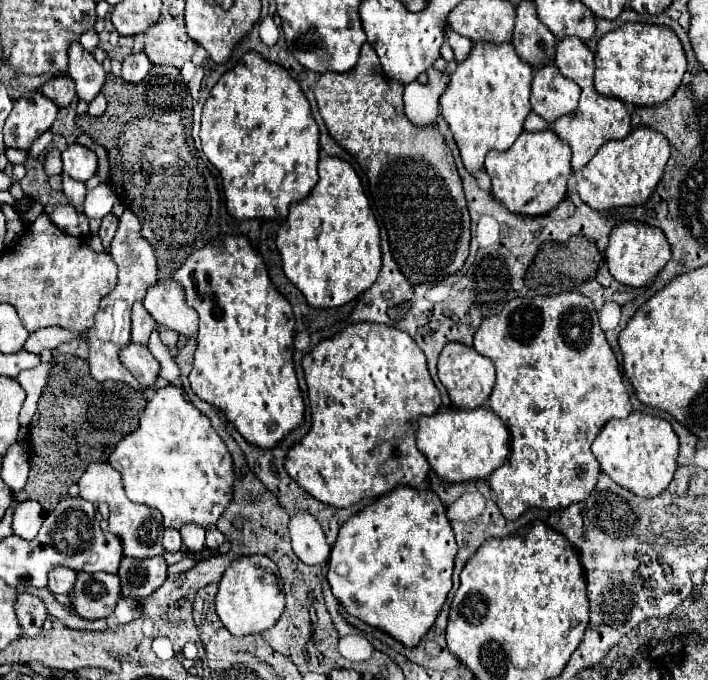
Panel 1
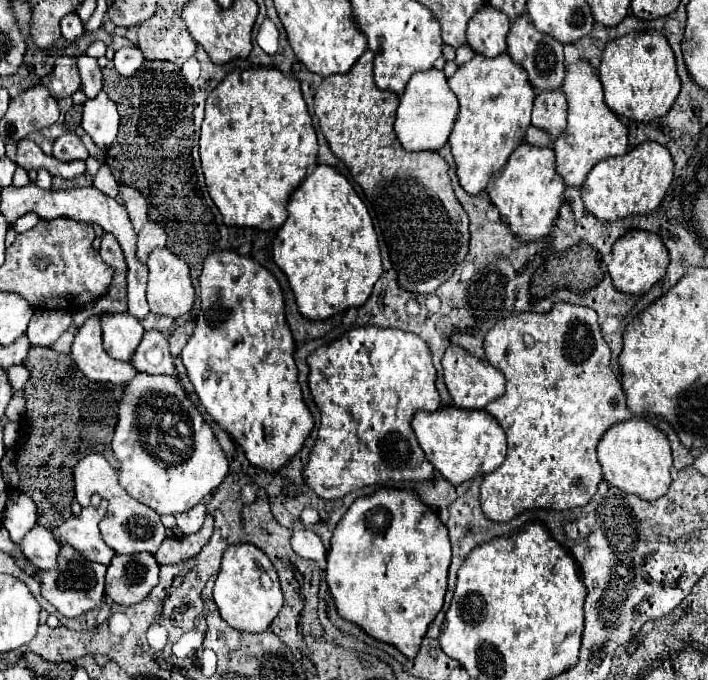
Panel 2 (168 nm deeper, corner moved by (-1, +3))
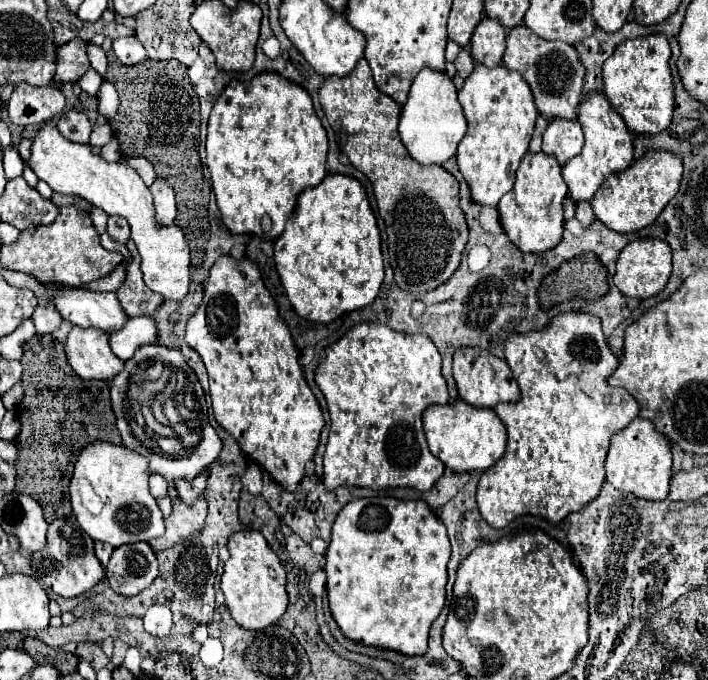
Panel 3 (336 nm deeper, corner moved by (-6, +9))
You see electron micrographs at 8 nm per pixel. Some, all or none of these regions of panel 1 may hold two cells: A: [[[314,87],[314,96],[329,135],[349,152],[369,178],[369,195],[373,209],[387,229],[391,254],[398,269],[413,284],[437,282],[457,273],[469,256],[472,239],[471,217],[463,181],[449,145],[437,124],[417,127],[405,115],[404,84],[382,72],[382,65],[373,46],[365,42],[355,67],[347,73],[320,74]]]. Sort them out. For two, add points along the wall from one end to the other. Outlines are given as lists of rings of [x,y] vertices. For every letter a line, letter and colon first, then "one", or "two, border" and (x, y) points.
A: one

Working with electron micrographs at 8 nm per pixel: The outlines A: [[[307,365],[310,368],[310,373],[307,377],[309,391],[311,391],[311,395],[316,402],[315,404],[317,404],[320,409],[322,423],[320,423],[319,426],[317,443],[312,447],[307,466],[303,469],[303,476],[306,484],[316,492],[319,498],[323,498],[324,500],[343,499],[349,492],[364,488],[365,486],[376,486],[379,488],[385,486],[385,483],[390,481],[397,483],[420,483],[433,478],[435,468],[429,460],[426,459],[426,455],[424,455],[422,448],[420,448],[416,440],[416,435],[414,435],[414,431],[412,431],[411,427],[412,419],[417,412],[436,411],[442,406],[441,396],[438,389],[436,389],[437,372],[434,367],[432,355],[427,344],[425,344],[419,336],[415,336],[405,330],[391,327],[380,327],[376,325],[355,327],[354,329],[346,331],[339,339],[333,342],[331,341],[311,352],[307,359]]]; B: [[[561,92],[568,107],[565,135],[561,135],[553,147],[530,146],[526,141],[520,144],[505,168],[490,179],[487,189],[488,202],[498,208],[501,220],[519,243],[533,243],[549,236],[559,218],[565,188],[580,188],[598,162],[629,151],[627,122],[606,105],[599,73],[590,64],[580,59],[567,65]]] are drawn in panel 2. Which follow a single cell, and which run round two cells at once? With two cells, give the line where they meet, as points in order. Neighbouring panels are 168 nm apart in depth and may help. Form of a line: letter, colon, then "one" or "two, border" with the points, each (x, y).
A: one
B: two, border (553, 147), (556, 171), (566, 186)

